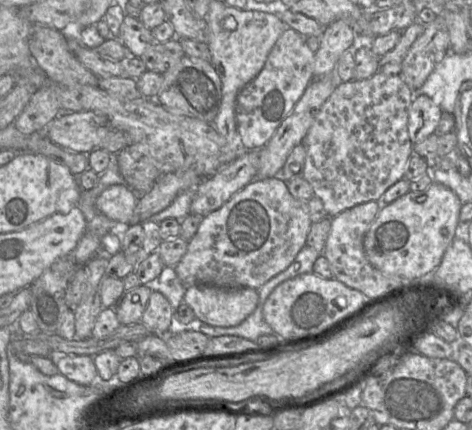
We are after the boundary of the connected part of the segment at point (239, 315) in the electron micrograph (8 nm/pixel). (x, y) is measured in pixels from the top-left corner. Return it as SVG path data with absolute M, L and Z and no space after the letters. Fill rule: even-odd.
M190 286L183 297L198 320L218 327L239 325L255 310L258 301L258 291L248 287Z

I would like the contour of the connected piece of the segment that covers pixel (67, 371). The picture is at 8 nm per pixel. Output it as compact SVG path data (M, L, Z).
M53 355L51 358L62 375L77 384L88 386L99 375L93 357L89 355Z

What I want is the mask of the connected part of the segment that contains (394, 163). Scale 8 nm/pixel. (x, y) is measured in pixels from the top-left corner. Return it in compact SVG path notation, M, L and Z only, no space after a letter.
M378 71L368 79L337 84L301 142L306 148L302 176L312 186L314 196L323 202L327 217L333 218L358 204L379 200L389 187L404 178L410 157L414 154L414 144L408 134L408 116L413 99L414 92L400 75Z

